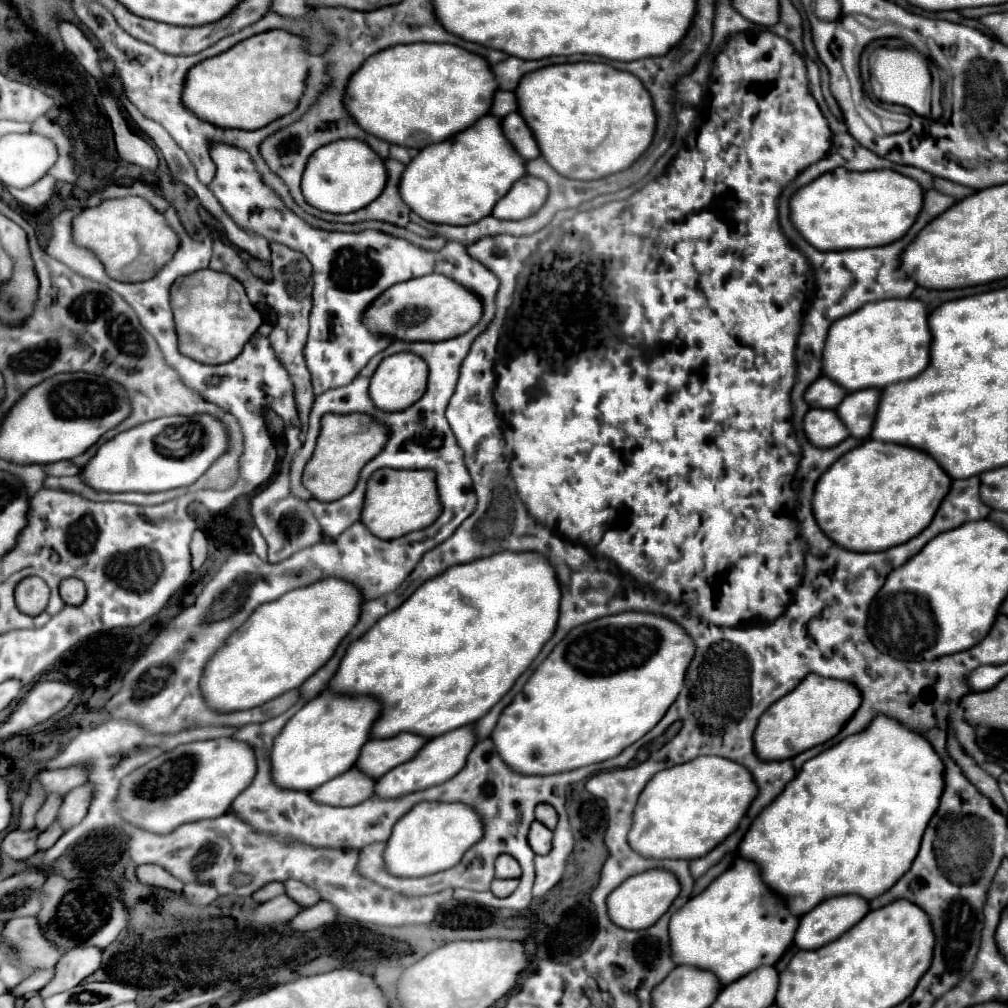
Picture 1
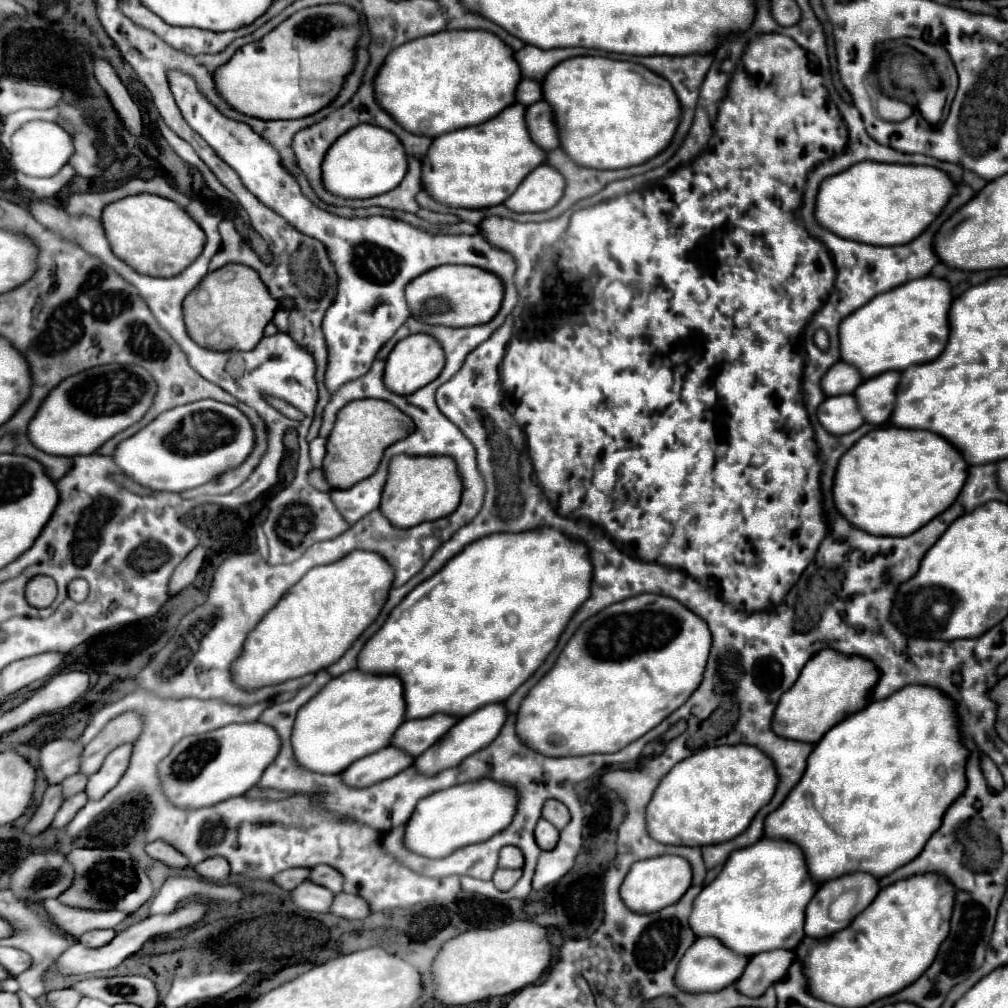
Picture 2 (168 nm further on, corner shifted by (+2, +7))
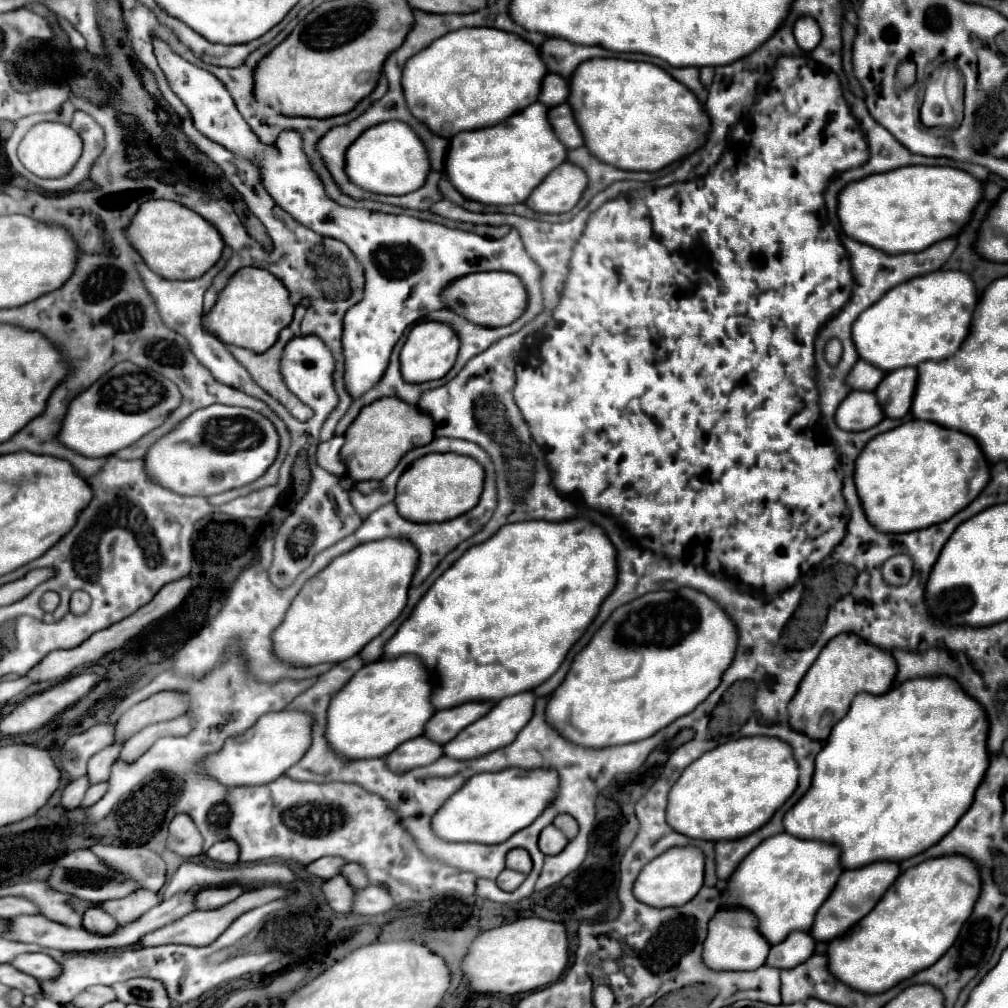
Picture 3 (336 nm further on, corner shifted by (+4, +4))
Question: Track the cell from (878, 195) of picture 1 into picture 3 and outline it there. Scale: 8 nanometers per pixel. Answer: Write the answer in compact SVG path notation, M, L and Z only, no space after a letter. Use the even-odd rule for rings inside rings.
M910 165L848 183L838 193L842 231L888 253L922 251L962 229L982 197L982 183L954 167Z

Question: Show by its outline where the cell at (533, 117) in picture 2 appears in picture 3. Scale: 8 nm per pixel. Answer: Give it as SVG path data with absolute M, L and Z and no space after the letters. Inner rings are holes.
M562 103L562 105L550 107L548 109L548 121L550 121L556 137L562 141L562 145L566 149L576 149L582 145L582 135L580 135L580 129L572 117L570 105Z

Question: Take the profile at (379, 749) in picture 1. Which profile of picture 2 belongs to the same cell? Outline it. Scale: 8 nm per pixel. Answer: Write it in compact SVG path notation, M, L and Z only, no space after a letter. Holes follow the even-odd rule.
M434 714L422 720L406 720L394 734L392 744L404 748L412 756L420 756L426 748L438 742L460 718Z

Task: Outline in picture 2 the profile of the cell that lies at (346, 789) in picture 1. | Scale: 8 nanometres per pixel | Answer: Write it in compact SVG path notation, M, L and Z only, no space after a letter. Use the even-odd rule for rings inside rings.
M396 746L378 750L370 756L360 758L358 762L350 764L342 776L344 782L356 788L364 788L368 784L376 784L378 780L386 780L402 770L406 770L408 766L412 766L414 756L410 756L408 752L402 752Z

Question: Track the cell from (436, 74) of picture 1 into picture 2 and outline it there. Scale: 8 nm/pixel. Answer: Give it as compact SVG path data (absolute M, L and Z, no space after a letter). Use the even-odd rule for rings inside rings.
M442 30L434 36L412 40L410 44L398 46L394 52L390 52L390 58L386 58L376 76L374 88L378 104L400 126L412 134L436 138L450 130L482 124L502 112L502 108L516 104L514 88L518 88L518 80L522 80L522 72L514 58L514 50L496 34L486 30Z

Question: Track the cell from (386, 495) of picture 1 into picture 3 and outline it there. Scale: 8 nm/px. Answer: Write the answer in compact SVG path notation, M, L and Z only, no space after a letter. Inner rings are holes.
M428 453L416 459L396 483L396 509L412 523L448 521L470 511L482 493L484 469L470 457L456 453Z

